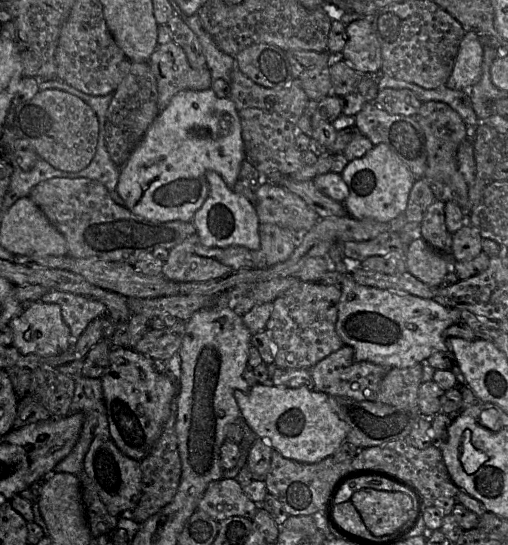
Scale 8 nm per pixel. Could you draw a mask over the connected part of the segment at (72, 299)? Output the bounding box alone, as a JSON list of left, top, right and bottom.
[39,290,107,345]

